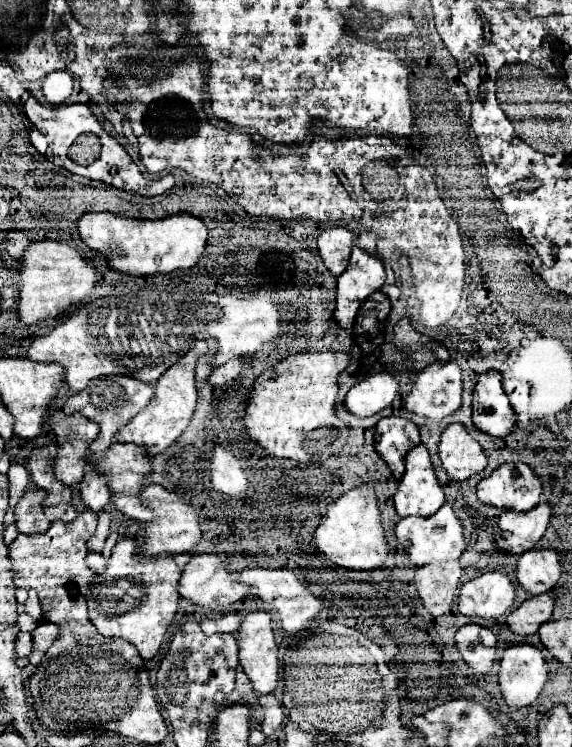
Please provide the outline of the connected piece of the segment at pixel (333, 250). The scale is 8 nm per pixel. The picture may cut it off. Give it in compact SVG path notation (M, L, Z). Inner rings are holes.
M344 227L326 229L318 237L318 253L326 269L334 277L340 277L340 273L344 273L352 247L354 247L354 233Z

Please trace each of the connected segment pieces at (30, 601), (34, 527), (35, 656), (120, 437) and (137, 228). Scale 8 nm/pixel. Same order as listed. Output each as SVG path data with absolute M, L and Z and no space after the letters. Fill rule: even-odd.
M28 591L28 599L26 599L26 603L24 603L24 611L26 611L30 617L34 617L36 621L38 621L38 619L42 619L40 599L38 599L38 595L36 595L34 591Z
M30 489L26 491L16 509L14 509L14 517L16 517L16 527L18 533L24 535L34 535L34 533L46 533L50 527L50 521L46 519L44 511L42 511L42 501L46 499L46 491L42 489Z
M38 623L38 627L32 631L32 635L34 635L34 649L30 651L30 663L40 665L44 653L58 637L58 627L52 623Z
M198 341L180 361L176 361L170 369L166 369L164 375L156 381L154 397L150 399L150 403L146 405L146 409L142 409L138 415L134 415L116 433L116 441L140 445L140 447L146 449L148 455L166 451L172 445L172 441L176 441L182 435L182 431L190 423L192 413L196 409L198 391L196 391L196 381L194 381L194 369L196 369L198 357L202 357L204 353L206 353L206 343Z
M84 213L78 219L78 233L82 237L82 241L96 253L100 253L106 261L108 267L116 273L122 275L156 275L156 273L172 273L174 269L182 269L182 267L194 267L196 261L204 255L204 247L206 247L206 237L208 231L204 227L204 223L198 217L192 217L188 213L178 213L178 215L170 215L164 219L130 219L130 217L120 217L114 213Z

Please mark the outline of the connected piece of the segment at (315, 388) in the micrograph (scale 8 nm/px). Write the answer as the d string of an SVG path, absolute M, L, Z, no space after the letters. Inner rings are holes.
M298 353L286 359L280 359L272 365L268 359L266 371L256 377L252 393L248 393L248 409L244 415L244 427L252 443L262 449L264 457L278 457L278 459L296 459L296 461L320 461L328 459L330 455L340 451L346 443L342 437L342 423L334 415L334 399L338 395L338 373L348 367L346 353Z

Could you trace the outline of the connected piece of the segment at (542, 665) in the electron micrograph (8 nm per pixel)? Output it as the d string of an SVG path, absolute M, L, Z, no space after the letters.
M512 645L504 651L498 671L500 693L508 707L522 709L532 705L548 681L548 663L542 651L532 645Z

